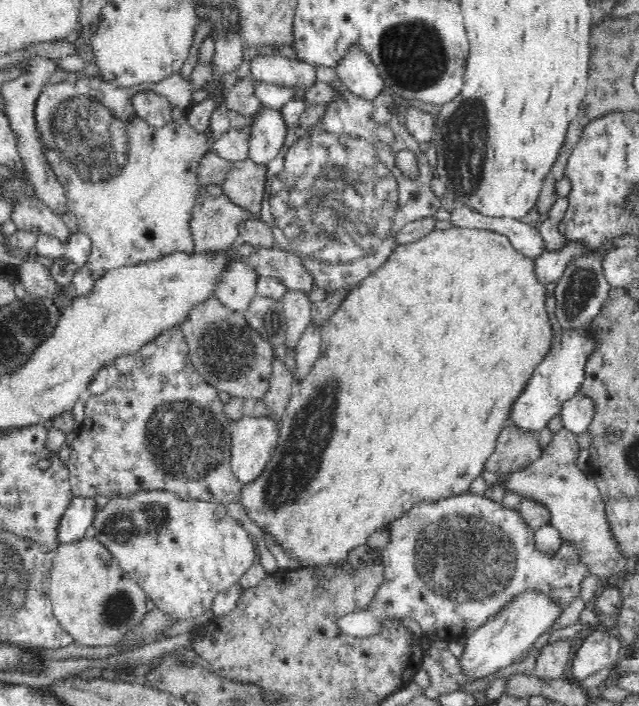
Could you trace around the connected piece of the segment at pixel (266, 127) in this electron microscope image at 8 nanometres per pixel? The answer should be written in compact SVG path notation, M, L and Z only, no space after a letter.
M262 108L251 126L248 158L263 165L274 160L284 144L287 130L279 109Z

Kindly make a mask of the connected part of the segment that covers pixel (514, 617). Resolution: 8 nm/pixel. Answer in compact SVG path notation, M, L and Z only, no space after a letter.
M534 586L524 587L518 594L512 595L506 603L503 603L498 608L498 611L495 611L482 626L478 626L476 630L467 635L463 653L458 658L463 672L473 682L480 678L486 678L519 660L521 654L530 650L536 639L560 618L564 608L566 608L564 602L561 602L561 598L557 598L557 595L552 595L552 591L539 590L539 588Z

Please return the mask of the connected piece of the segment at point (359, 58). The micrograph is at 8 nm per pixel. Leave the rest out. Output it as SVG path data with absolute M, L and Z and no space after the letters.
M350 44L334 68L344 88L362 98L372 99L385 87L379 68L359 44Z

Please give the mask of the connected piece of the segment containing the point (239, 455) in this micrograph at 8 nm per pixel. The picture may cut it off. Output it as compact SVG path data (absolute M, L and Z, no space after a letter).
M268 417L230 421L230 468L244 486L258 478L278 446L279 425Z

